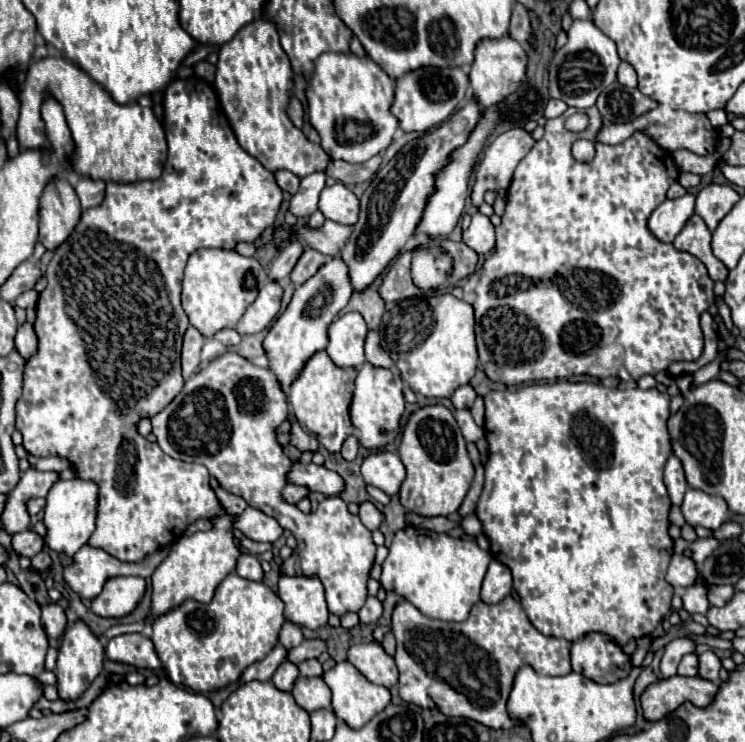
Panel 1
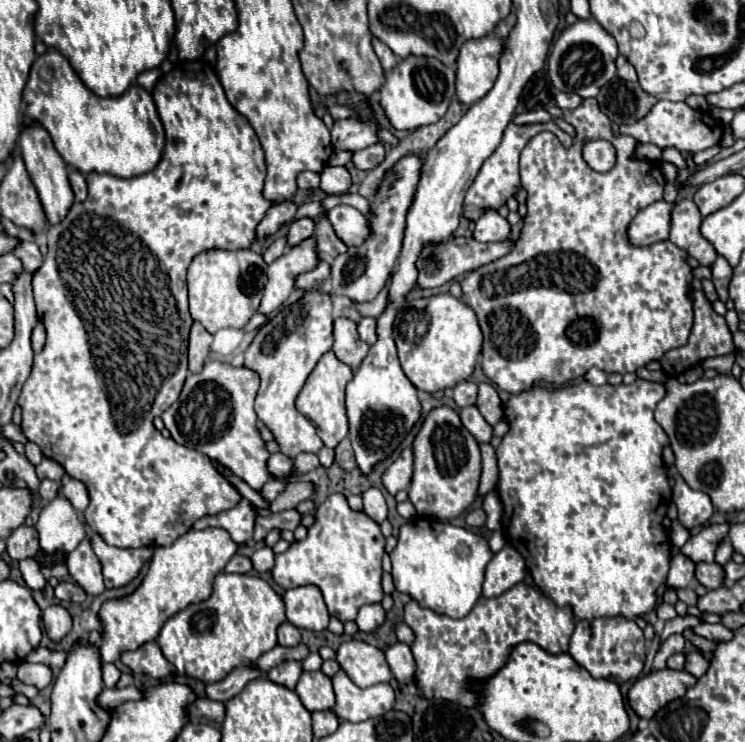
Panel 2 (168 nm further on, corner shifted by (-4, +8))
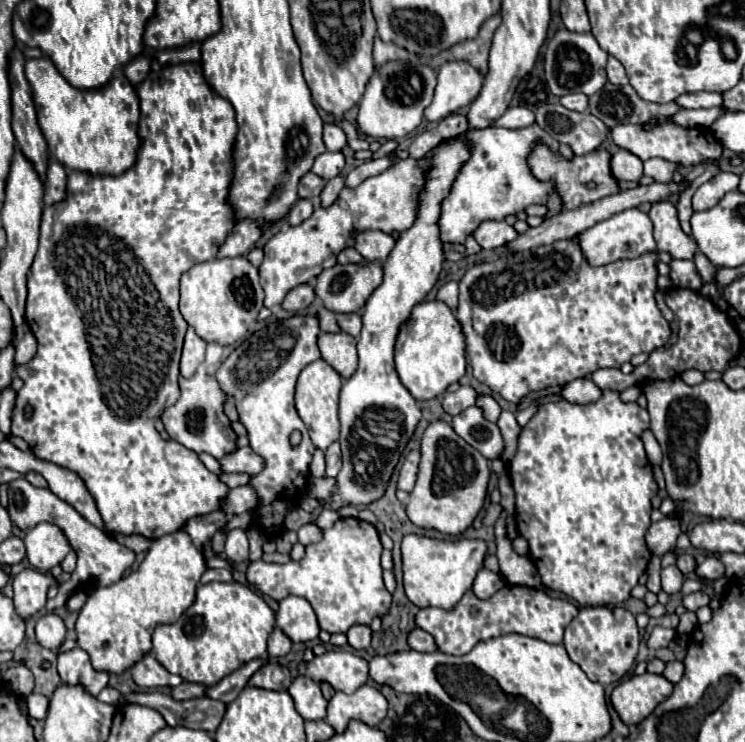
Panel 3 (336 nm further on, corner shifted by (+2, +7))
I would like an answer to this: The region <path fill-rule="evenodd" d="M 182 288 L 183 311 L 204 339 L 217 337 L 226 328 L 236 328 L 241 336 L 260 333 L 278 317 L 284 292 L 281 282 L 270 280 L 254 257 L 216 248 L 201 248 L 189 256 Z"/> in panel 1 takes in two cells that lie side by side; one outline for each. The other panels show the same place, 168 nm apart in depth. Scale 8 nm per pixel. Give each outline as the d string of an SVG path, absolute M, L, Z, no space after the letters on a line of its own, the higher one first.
M201 248L194 251L187 260L182 280L182 308L187 314L190 326L196 327L204 339L217 337L226 328L236 328L245 310L257 300L260 289L270 281L267 270L254 257L244 257L237 251L226 249Z
M268 281L260 289L257 300L245 310L243 317L237 322L236 331L241 336L257 334L271 325L278 317L283 292L281 282Z

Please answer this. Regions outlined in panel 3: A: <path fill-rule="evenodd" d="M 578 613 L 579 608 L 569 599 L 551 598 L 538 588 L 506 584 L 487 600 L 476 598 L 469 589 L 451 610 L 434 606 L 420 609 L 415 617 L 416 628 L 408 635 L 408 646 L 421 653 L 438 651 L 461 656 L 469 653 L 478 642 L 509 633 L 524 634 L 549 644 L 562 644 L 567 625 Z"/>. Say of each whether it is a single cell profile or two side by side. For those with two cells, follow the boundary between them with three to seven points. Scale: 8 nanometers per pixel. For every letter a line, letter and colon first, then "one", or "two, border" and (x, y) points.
A: two, border (416, 627), (424, 629), (434, 639), (438, 650)

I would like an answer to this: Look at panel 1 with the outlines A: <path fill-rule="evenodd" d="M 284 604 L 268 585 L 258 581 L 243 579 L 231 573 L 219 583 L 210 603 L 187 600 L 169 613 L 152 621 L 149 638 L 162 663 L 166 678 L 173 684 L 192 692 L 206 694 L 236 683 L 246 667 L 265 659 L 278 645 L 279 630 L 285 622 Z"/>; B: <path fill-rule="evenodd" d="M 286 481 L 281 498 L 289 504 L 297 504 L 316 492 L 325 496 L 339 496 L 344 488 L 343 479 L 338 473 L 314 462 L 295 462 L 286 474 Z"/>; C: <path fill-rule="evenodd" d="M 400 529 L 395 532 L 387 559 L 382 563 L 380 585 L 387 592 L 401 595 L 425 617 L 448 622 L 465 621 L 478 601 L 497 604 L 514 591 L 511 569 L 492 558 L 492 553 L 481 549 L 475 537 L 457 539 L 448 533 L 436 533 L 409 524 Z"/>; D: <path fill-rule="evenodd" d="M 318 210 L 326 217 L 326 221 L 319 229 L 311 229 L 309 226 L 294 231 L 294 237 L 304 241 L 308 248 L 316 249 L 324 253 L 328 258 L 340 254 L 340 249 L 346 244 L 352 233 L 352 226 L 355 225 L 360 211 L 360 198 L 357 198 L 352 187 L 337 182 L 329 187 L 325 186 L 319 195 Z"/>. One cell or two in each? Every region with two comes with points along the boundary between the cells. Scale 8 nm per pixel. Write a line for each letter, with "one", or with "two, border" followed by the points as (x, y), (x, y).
A: one
B: two, border (287, 484), (298, 484), (301, 487), (305, 487), (311, 493)
C: two, border (492, 558), (481, 581), (480, 599)
D: two, border (326, 219), (329, 218), (351, 226)

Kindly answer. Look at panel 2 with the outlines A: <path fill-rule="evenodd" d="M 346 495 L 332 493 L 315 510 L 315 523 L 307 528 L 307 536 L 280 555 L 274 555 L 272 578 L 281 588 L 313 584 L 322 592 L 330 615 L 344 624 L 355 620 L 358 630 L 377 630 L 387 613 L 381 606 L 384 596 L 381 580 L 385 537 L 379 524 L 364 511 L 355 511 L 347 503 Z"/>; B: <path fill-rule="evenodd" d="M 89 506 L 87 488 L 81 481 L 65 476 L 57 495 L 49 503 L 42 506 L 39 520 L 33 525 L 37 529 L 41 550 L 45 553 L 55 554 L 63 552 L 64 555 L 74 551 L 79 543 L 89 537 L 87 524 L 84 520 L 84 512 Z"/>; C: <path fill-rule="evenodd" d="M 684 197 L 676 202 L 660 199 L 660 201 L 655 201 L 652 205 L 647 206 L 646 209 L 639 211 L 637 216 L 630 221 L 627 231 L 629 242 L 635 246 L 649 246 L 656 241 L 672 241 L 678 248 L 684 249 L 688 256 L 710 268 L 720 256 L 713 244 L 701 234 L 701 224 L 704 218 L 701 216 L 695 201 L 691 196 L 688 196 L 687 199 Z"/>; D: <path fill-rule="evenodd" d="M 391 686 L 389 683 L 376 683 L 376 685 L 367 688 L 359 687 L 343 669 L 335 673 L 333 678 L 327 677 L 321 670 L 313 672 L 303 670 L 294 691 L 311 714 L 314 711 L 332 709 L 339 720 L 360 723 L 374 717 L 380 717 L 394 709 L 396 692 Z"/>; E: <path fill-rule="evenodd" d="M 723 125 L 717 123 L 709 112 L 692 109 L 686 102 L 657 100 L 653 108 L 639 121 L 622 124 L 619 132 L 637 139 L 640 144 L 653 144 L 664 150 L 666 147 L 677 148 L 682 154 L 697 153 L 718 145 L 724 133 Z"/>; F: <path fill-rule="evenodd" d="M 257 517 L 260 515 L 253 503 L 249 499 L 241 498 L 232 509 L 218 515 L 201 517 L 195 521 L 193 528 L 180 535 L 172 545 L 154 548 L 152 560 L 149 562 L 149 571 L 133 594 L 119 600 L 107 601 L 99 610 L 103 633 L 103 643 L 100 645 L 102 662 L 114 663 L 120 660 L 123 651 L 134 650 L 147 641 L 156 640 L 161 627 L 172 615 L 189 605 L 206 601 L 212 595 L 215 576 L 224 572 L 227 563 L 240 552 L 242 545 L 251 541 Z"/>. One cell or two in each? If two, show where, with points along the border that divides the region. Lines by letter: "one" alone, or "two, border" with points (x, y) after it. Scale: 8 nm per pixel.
A: two, border (379, 603), (364, 604), (357, 611), (355, 619)
B: two, border (61, 487), (62, 494), (82, 515)
C: two, border (675, 202), (669, 212), (668, 239)
D: two, border (332, 678), (331, 685), (335, 698), (332, 708)
E: one
F: two, border (193, 528), (201, 529), (207, 526), (221, 526), (237, 543), (242, 544)

